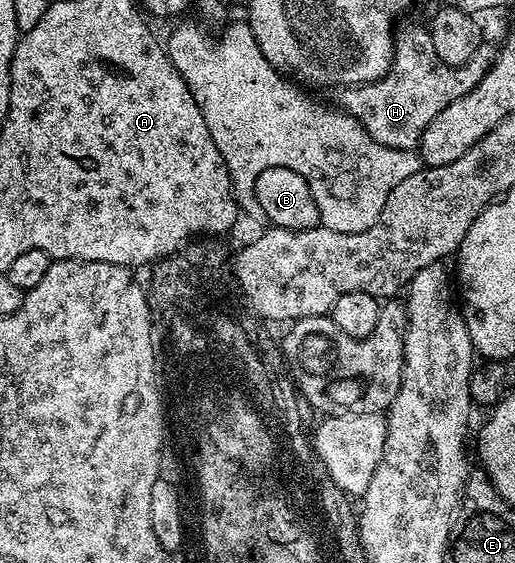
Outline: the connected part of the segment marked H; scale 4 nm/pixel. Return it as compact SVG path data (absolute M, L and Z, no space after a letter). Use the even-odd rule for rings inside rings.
M418 22L399 25L394 36L394 59L384 77L377 82L365 82L363 86L352 86L341 91L337 105L363 126L380 144L397 150L414 150L422 141L424 128L448 108L460 96L468 96L472 88L484 80L494 66L495 47L483 40L480 48L472 52L472 60L459 66L449 66L436 56L432 48L429 29Z

